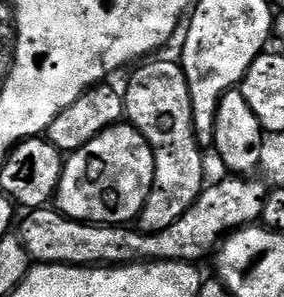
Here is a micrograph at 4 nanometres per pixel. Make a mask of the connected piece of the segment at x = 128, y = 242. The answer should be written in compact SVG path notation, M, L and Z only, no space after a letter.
M227 177L221 183L205 186L194 205L170 229L144 233L132 225L101 225L67 219L51 206L38 207L19 220L18 234L26 253L36 263L69 263L72 267L123 265L151 261L199 264L203 255L211 256L229 233L255 224L262 213L266 194L256 177Z

